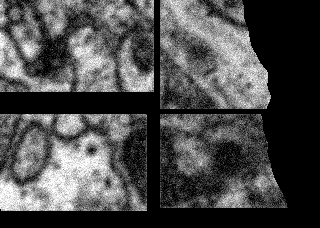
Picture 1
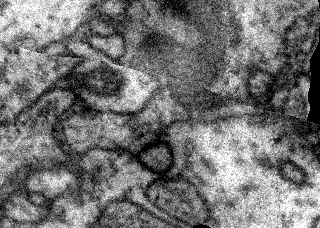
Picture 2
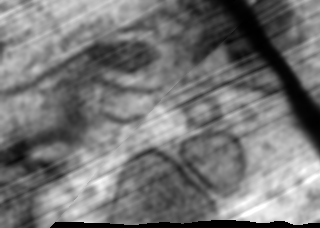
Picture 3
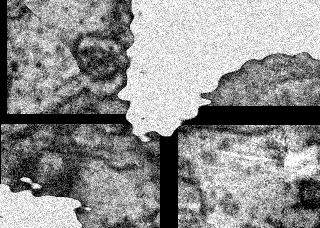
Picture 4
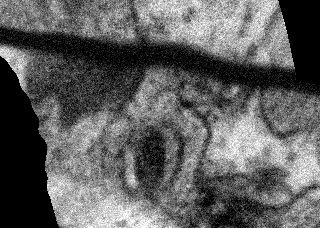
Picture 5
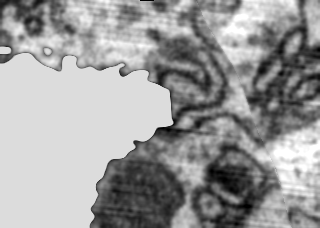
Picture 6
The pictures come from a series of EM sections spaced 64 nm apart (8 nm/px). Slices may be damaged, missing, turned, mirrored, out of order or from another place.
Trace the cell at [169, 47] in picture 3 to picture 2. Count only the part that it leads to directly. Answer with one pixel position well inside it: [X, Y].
[106, 82]

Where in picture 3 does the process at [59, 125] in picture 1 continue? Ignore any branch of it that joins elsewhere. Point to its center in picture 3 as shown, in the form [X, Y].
[200, 110]

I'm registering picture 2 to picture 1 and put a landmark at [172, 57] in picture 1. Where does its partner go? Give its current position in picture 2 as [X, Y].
[62, 34]

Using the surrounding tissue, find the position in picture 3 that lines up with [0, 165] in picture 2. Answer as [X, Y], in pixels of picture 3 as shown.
[6, 134]

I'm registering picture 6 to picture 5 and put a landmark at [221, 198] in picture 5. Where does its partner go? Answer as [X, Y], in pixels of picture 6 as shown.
[272, 85]

